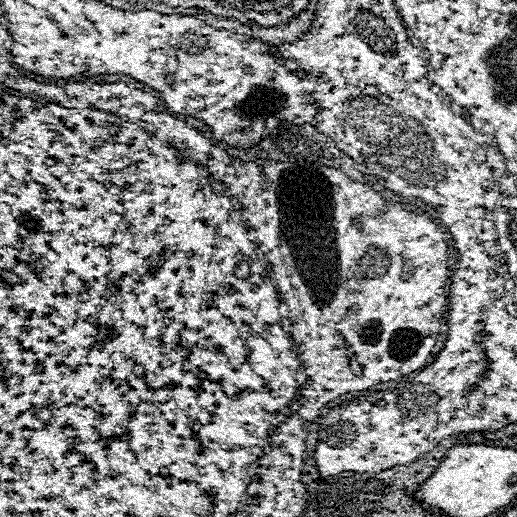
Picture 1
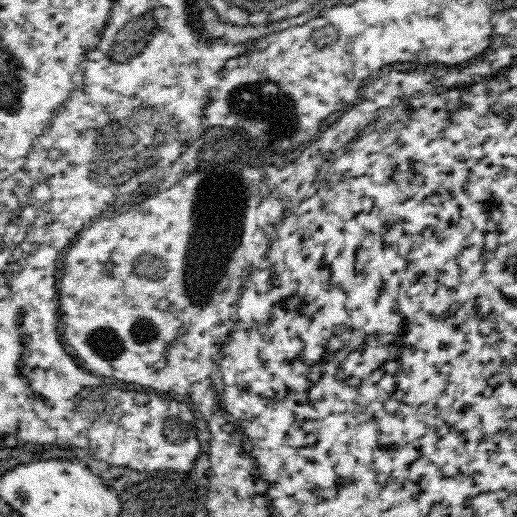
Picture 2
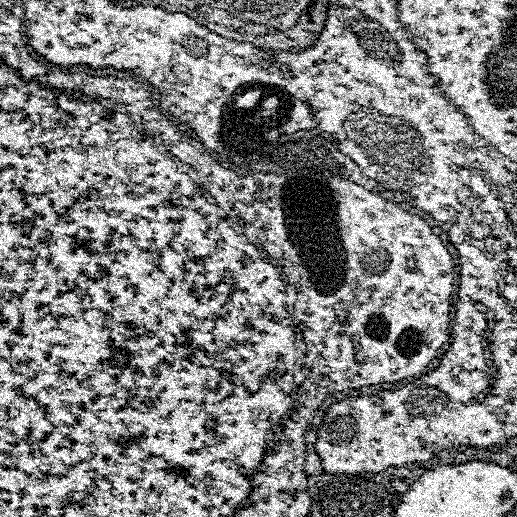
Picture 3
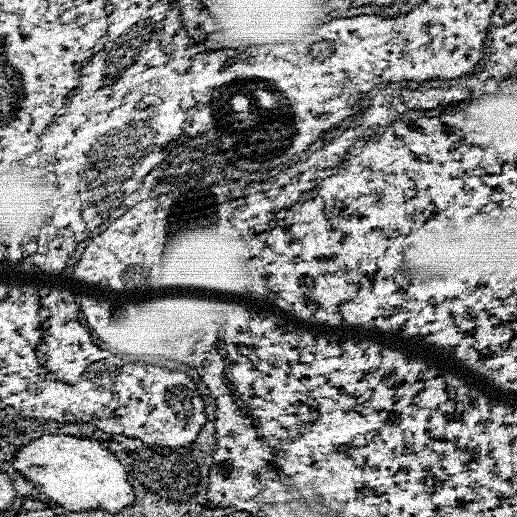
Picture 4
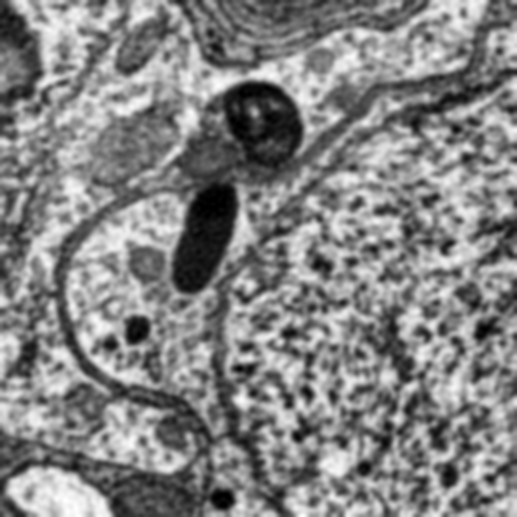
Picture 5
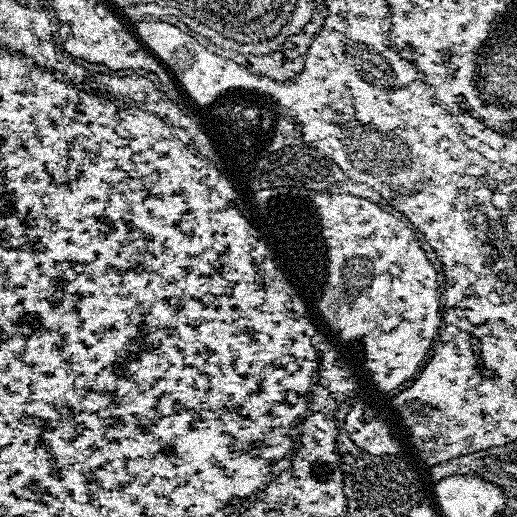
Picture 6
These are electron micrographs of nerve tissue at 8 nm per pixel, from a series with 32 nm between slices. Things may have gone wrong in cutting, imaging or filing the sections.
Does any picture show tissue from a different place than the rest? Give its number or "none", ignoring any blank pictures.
none

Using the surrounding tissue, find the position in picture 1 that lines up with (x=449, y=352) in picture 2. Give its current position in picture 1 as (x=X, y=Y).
(x=65, y=353)

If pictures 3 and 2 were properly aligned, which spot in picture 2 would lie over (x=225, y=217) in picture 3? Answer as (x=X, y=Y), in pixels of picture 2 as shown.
(x=296, y=215)

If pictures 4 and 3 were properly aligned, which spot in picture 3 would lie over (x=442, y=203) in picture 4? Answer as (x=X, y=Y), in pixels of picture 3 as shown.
(x=80, y=187)

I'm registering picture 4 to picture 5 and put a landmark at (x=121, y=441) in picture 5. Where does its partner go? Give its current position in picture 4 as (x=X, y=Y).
(x=132, y=412)

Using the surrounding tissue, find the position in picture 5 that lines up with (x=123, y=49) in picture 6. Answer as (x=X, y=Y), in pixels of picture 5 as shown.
(x=406, y=67)

